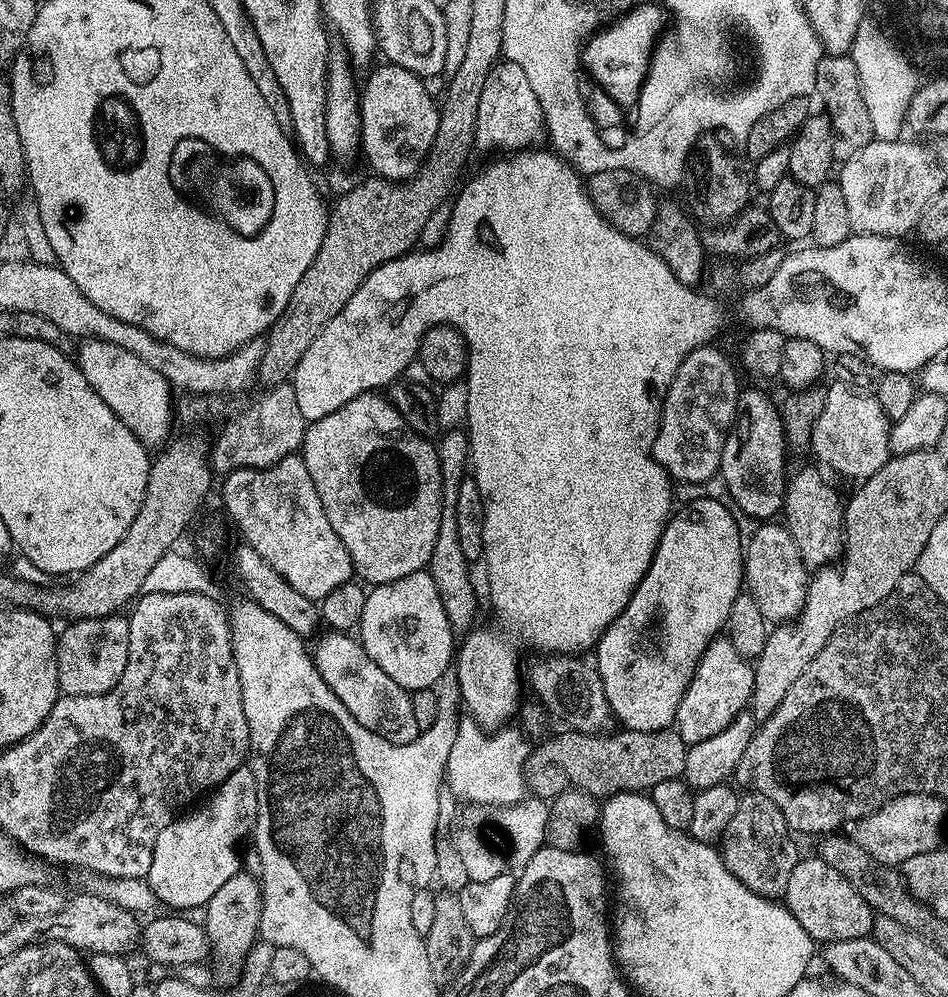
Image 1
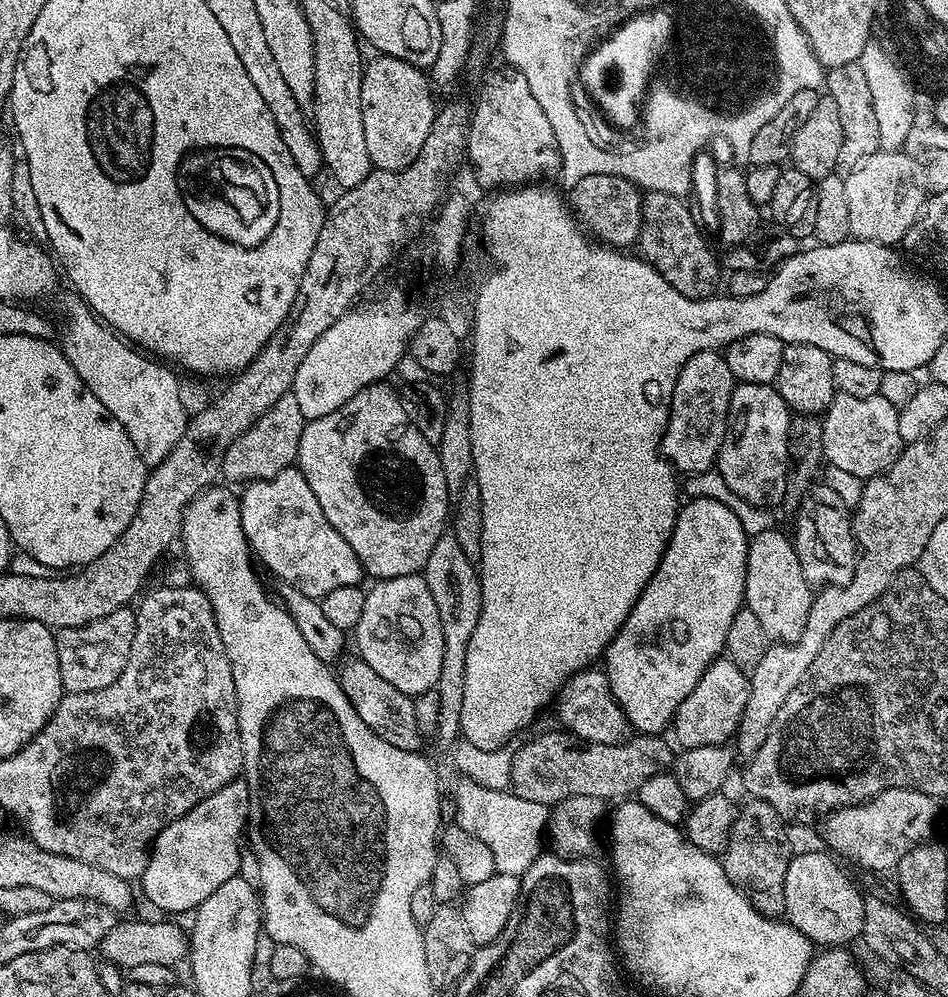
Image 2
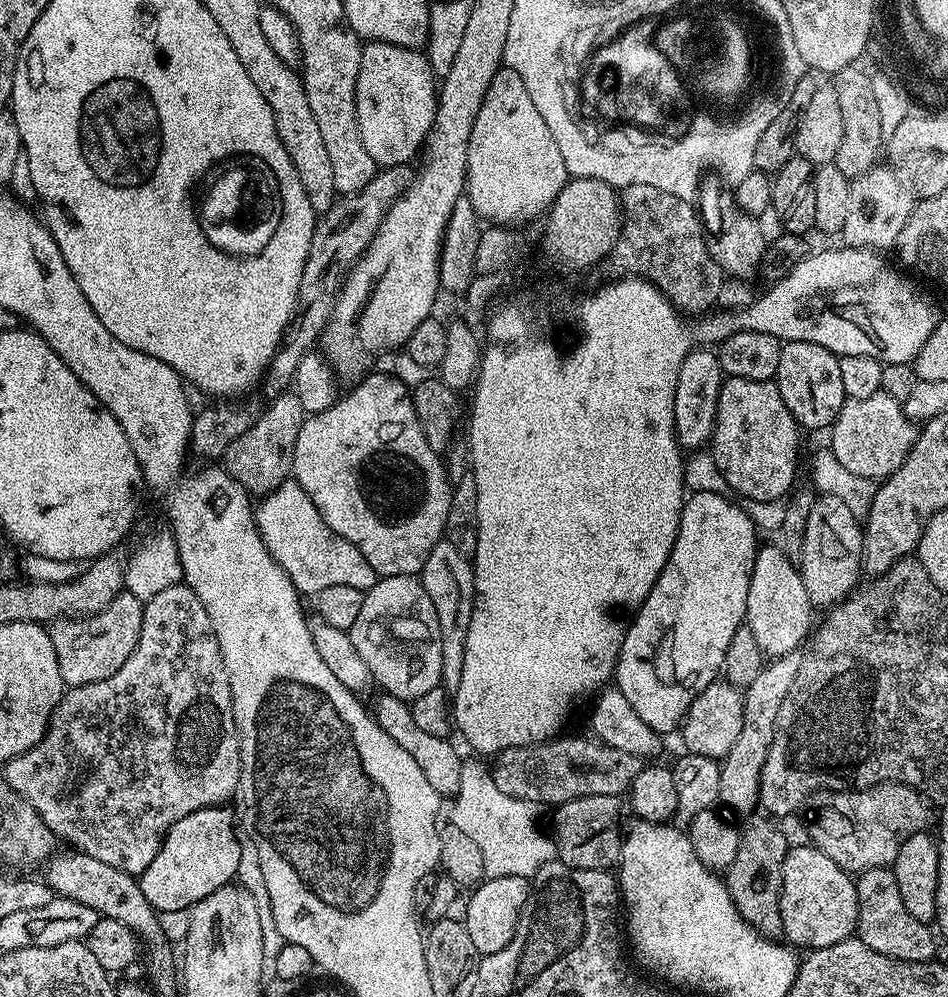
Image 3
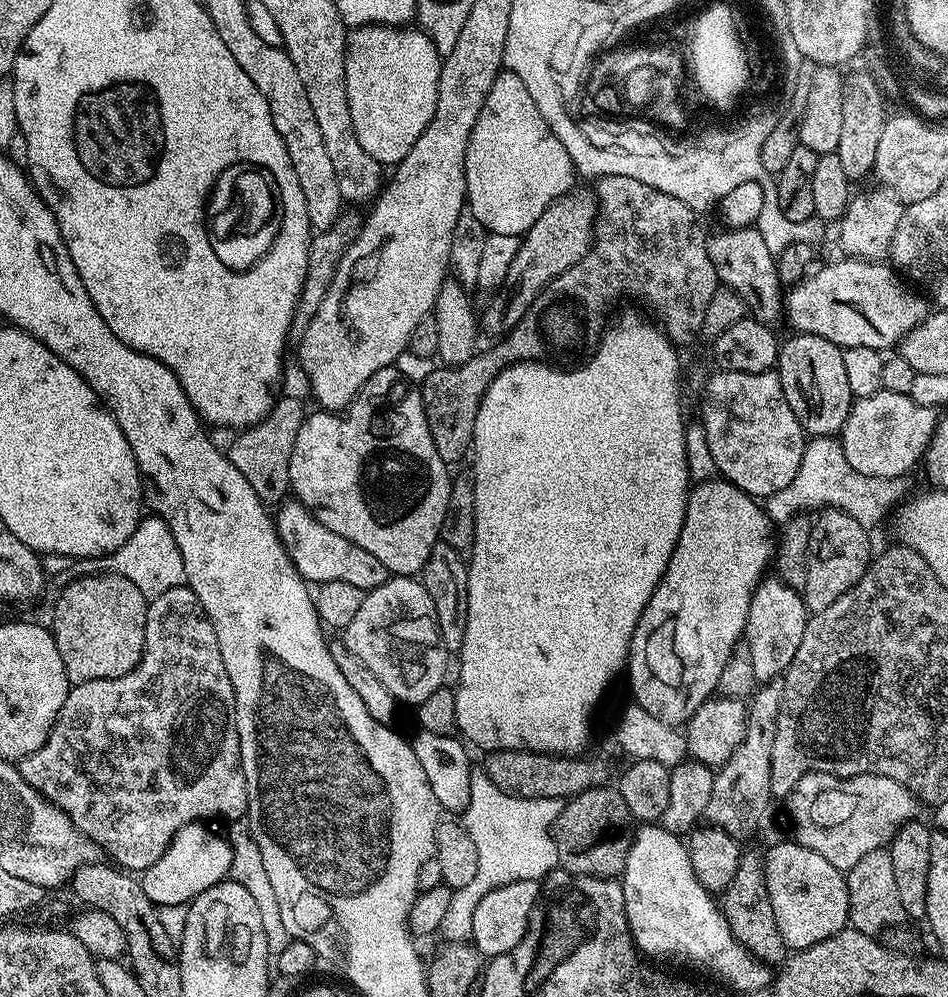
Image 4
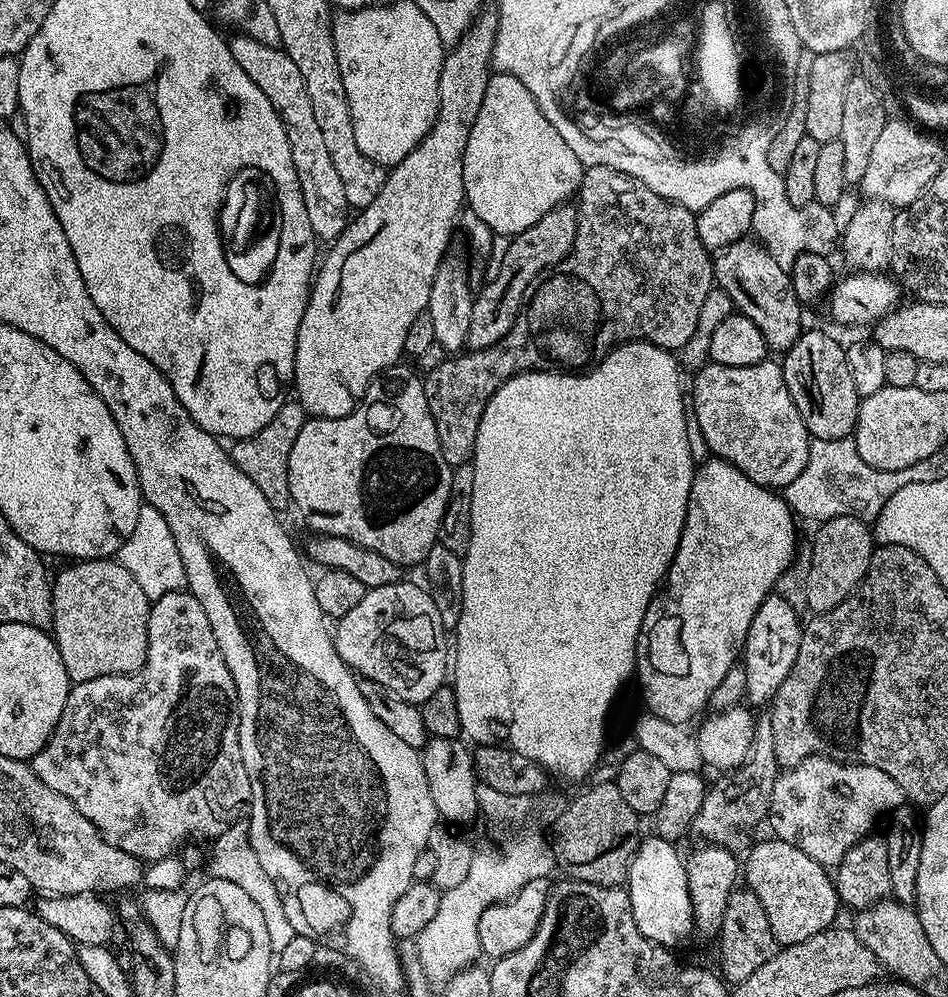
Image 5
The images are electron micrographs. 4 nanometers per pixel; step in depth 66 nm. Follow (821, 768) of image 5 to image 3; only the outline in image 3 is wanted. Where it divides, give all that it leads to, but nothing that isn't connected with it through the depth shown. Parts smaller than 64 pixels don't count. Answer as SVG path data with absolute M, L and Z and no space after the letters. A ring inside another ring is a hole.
M878 784L851 794L836 794L831 799L832 804L822 805L812 824L811 843L849 874L891 866L898 858L902 842L929 827L925 797L906 784Z

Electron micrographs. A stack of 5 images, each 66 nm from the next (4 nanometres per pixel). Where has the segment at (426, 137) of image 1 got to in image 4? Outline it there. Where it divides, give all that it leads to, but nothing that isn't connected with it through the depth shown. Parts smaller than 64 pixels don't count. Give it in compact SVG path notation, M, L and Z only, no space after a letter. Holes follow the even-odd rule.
M362 24L349 31L348 48L344 53L346 54L346 98L350 102L350 122L354 122L354 134L358 134L358 142L362 142L362 150L366 150L370 158L374 158L385 166L395 166L402 158L406 158L406 154L410 154L410 146L414 146L414 142L422 138L422 130L426 130L426 126L430 126L430 118L434 118L434 106L438 102L438 78L442 63L440 51L434 46L432 39L419 27Z

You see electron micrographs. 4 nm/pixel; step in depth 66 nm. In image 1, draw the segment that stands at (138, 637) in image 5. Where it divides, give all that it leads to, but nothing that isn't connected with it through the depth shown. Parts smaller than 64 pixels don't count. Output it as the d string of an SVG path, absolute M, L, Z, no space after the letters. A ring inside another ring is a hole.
M115 614L93 620L73 620L67 626L69 628L64 633L61 631L56 641L56 665L61 693L65 696L97 696L106 694L114 686L118 686L126 670L126 658L130 650L128 616Z

